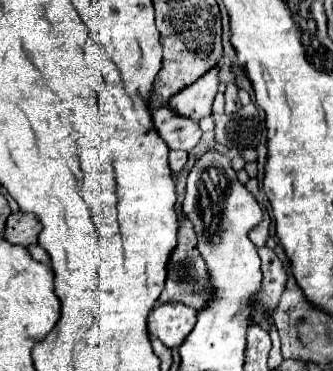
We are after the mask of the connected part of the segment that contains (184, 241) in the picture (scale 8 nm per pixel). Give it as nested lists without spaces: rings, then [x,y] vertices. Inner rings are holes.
[[[181,220],[179,244],[175,254],[171,254],[171,262],[167,264],[167,282],[159,302],[177,300],[201,310],[209,300],[209,292],[211,284],[203,266],[203,258],[199,258],[195,232],[191,230],[191,222]]]

